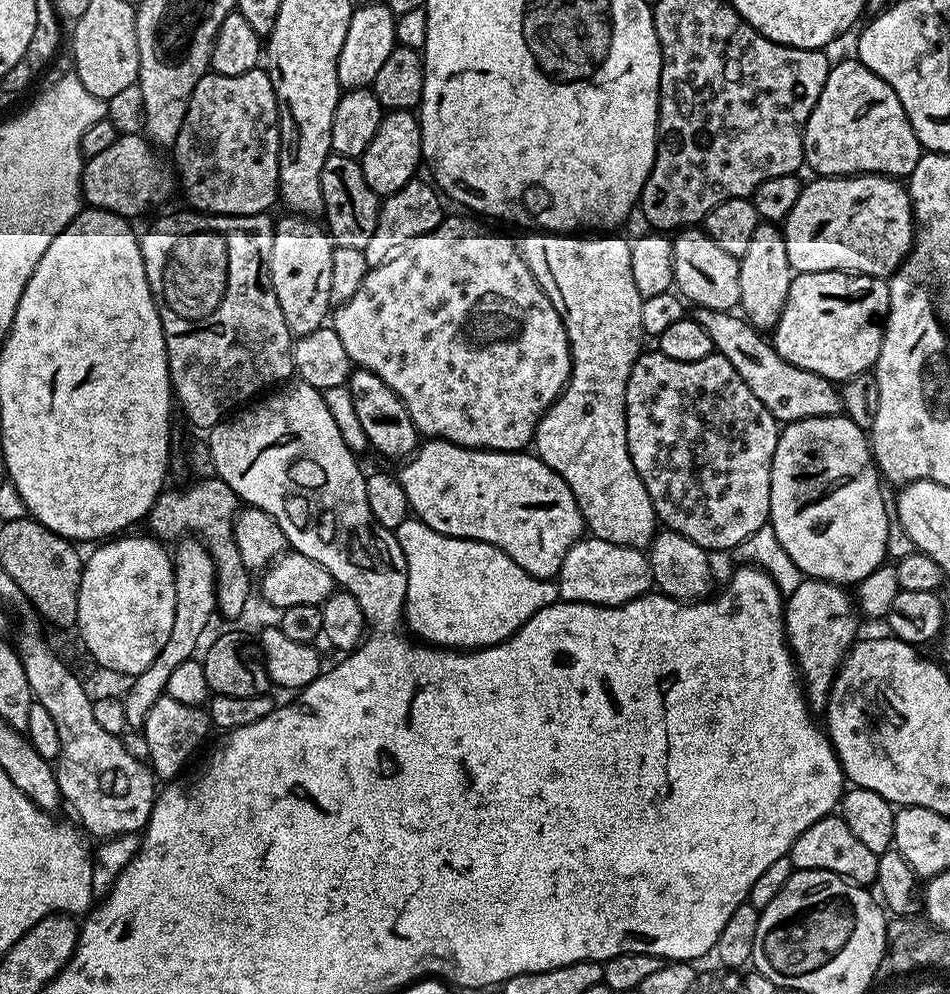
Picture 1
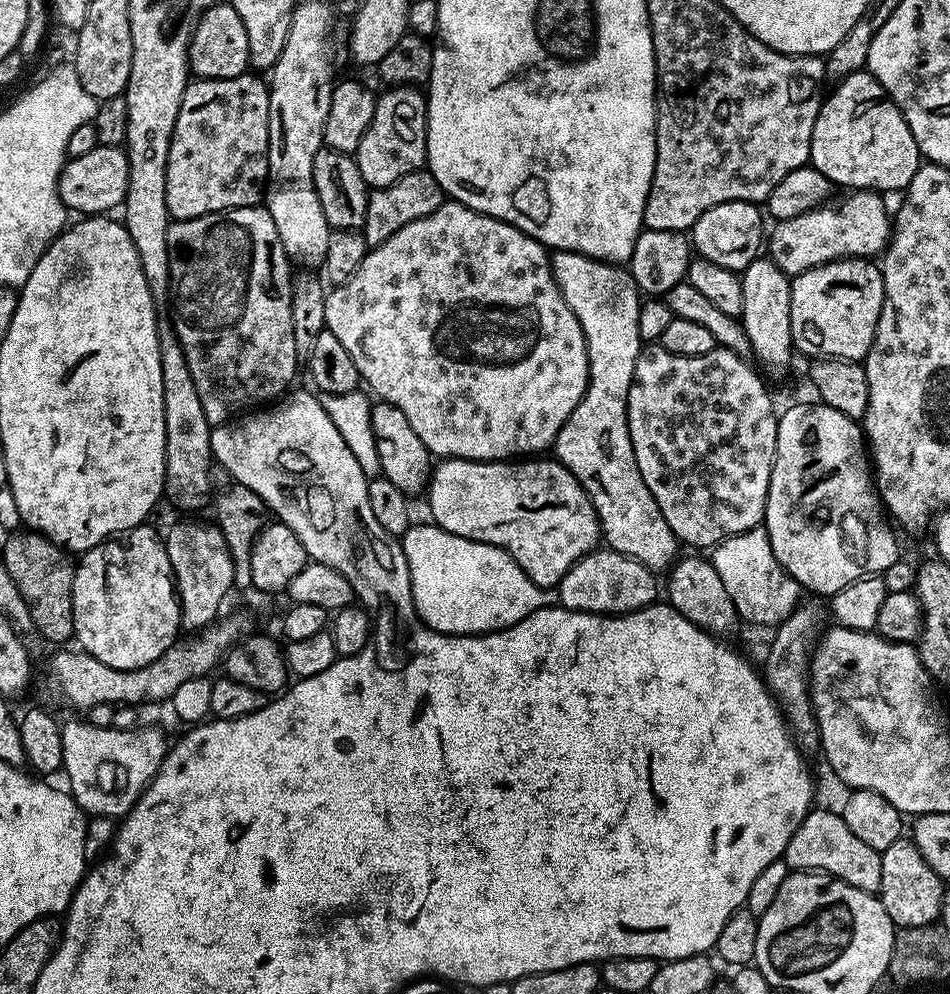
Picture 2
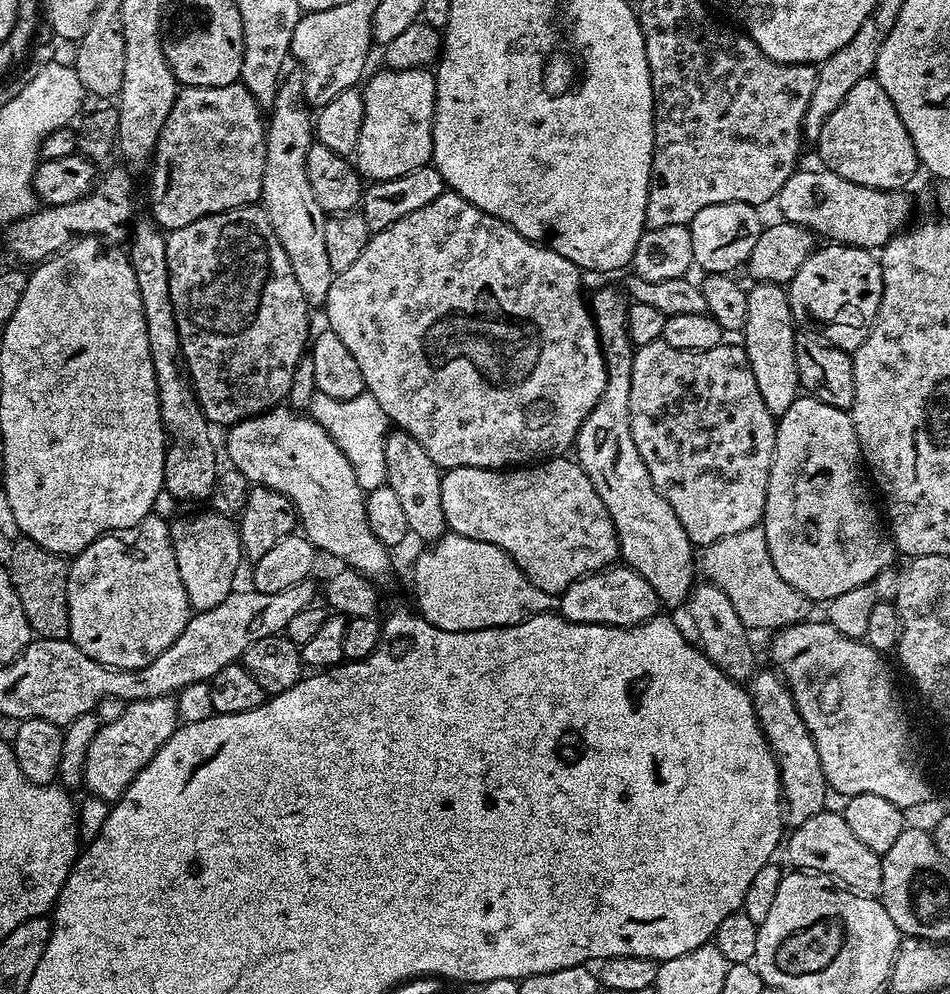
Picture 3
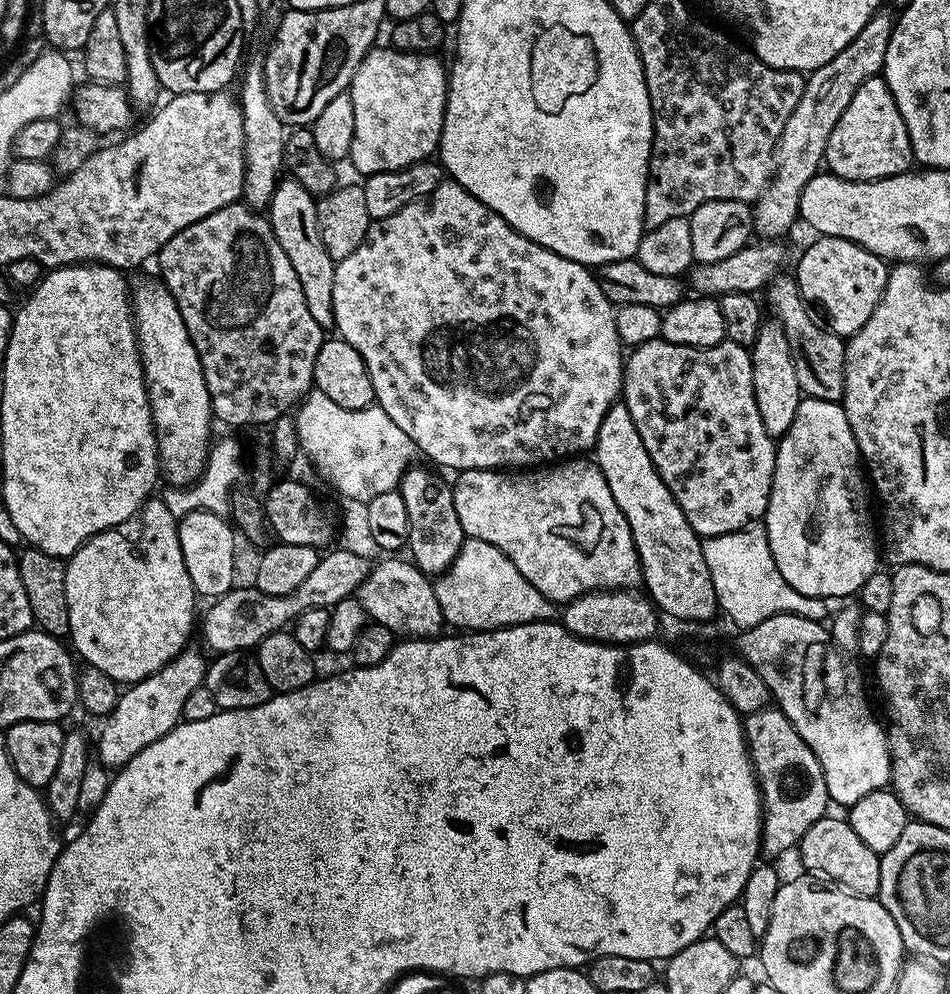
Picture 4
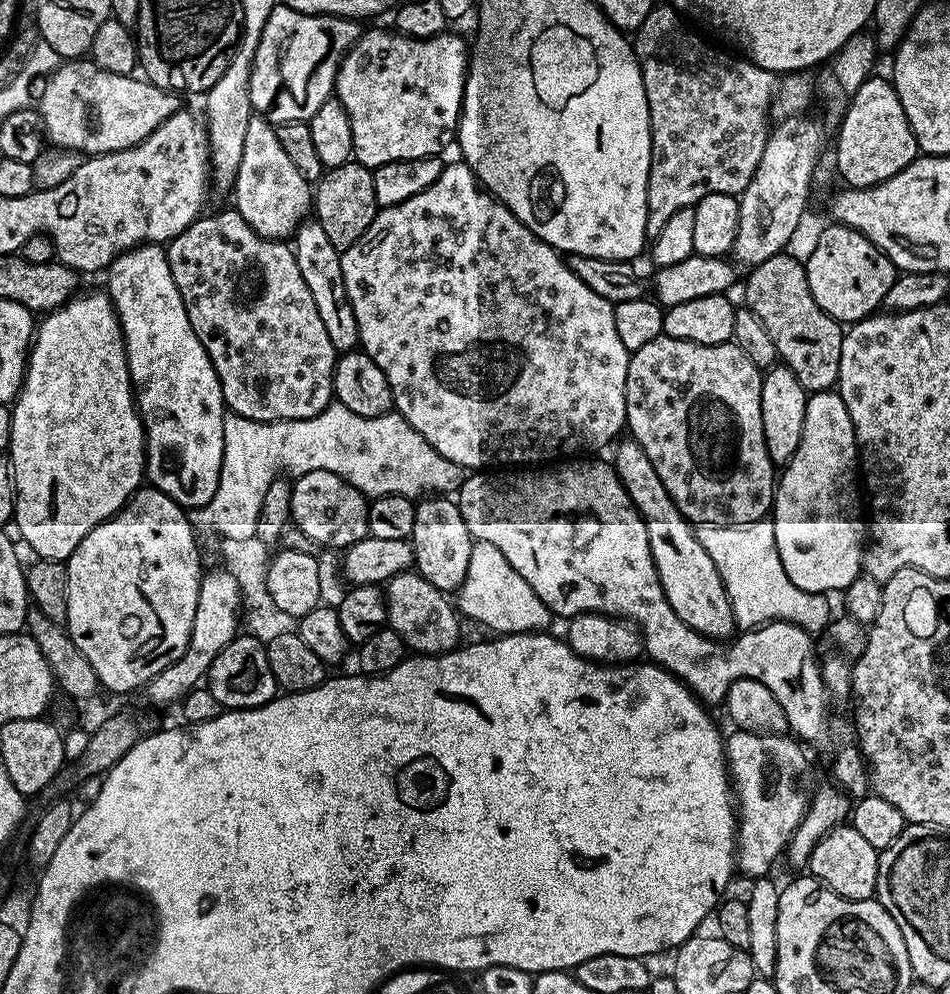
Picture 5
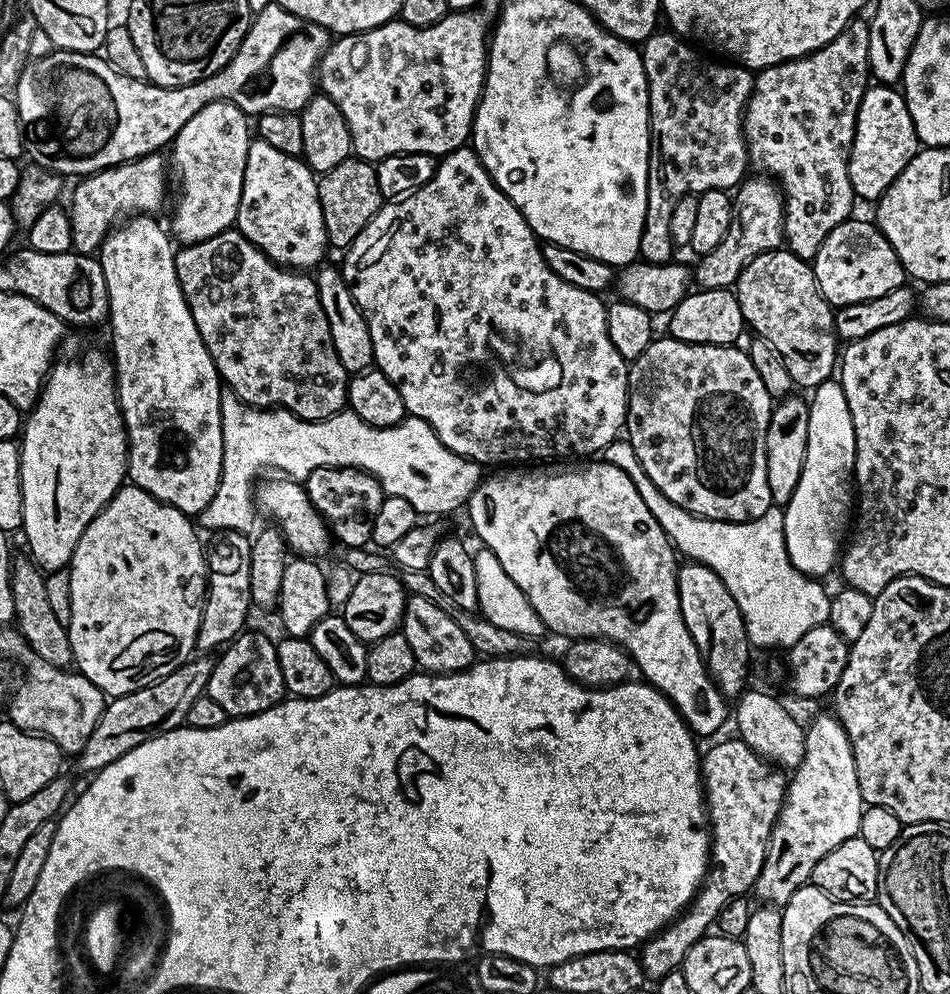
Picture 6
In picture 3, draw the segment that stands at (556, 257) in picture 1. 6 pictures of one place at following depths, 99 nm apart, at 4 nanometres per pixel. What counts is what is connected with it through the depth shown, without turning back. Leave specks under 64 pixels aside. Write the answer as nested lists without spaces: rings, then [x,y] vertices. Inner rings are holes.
[[[600,288],[591,293],[590,307],[592,319],[596,322],[596,333],[600,335],[600,345],[604,351],[604,361],[608,367],[606,390],[602,398],[590,410],[576,435],[574,459],[581,464],[590,478],[594,490],[602,498],[606,510],[616,527],[616,537],[620,543],[619,559],[632,568],[658,594],[661,605],[683,605],[694,587],[692,575],[698,572],[698,564],[692,561],[694,545],[682,530],[678,514],[670,510],[670,502],[654,486],[642,458],[636,452],[634,438],[630,430],[630,370],[634,345],[628,336],[626,318],[629,299],[616,288]]]

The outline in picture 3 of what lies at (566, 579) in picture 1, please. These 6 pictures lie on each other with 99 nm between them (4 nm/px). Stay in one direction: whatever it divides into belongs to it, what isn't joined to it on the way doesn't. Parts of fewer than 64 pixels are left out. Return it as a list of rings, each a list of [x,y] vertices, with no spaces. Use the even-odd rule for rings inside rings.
[[[613,566],[588,576],[579,576],[565,592],[559,593],[558,612],[571,624],[633,628],[661,615],[662,605],[658,594],[654,594],[654,586],[650,586],[642,574],[627,566]]]

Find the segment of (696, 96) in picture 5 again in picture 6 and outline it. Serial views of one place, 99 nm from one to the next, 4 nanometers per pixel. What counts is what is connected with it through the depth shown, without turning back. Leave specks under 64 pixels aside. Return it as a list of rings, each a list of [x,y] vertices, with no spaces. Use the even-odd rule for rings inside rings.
[[[657,30],[643,41],[640,57],[648,83],[648,122],[652,133],[652,154],[648,158],[648,197],[646,222],[642,226],[639,259],[652,264],[667,264],[673,259],[674,245],[670,238],[670,218],[674,206],[684,196],[710,190],[724,190],[732,183],[739,185],[749,171],[748,148],[744,144],[744,108],[752,93],[753,73],[742,64],[707,60],[685,37],[671,30]]]

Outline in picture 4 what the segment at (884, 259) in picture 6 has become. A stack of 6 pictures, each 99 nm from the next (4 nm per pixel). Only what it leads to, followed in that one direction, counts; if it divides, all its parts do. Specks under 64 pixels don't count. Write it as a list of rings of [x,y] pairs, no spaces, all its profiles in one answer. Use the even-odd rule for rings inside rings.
[[[820,236],[800,256],[794,275],[796,285],[813,309],[821,308],[828,319],[827,327],[841,338],[852,336],[874,314],[884,296],[889,265],[870,249],[846,238]]]

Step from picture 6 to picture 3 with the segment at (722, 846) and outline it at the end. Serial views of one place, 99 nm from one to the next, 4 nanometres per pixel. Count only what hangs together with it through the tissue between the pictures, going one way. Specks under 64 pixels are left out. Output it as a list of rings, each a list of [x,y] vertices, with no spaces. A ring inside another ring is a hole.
[[[757,671],[750,681],[750,695],[754,714],[780,771],[780,794],[787,823],[795,826],[806,822],[806,818],[814,818],[814,814],[825,811],[827,804],[824,803],[830,797],[828,779],[822,770],[822,758],[818,758],[814,738],[810,730],[806,730],[806,722],[802,722],[802,714],[798,714],[798,706],[779,672]]]

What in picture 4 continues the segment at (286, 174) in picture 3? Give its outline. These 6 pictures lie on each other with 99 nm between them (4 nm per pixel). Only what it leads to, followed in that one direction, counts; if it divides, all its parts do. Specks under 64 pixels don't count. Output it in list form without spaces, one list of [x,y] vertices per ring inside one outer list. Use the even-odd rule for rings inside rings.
[[[293,178],[281,179],[280,183],[276,185],[276,192],[272,195],[272,202],[270,205],[270,223],[274,234],[278,238],[278,242],[282,246],[282,250],[286,250],[286,258],[290,258],[290,266],[294,266],[294,274],[298,274],[298,282],[302,282],[302,294],[306,294],[306,306],[310,306],[310,315],[314,317],[314,322],[318,322],[318,326],[325,330],[335,329],[336,318],[334,316],[334,270],[336,269],[336,261],[330,258],[330,254],[326,254],[326,246],[322,246],[322,234],[318,226],[318,214],[316,213],[316,200],[311,192],[307,192],[305,188],[300,185],[297,180]]]

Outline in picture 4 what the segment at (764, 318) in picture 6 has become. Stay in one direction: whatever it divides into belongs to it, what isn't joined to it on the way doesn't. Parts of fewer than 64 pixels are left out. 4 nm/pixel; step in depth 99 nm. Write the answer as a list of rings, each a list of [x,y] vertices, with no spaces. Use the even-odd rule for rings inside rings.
[[[792,274],[775,276],[766,289],[767,307],[772,307],[771,315],[779,320],[784,328],[786,338],[790,342],[793,353],[798,357],[798,382],[800,391],[805,397],[813,400],[844,399],[844,345],[845,341],[831,330],[819,328],[812,321],[813,313],[810,305],[796,285],[796,277]],[[809,312],[809,313],[808,313]],[[824,331],[824,332],[823,332]]]

